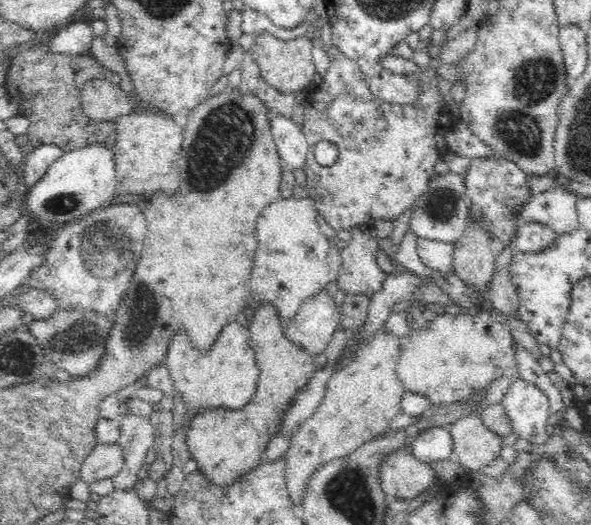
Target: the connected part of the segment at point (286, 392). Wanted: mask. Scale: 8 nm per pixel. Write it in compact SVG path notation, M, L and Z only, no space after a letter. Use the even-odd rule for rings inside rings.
M267 304L257 310L251 322L250 344L255 350L260 375L254 398L239 410L205 408L189 420L191 426L185 434L186 443L205 481L221 487L231 486L241 474L260 466L268 440L280 432L279 426L283 422L280 417L285 406L289 406L289 402L309 383L318 369L315 356L285 337L283 325L276 308Z

